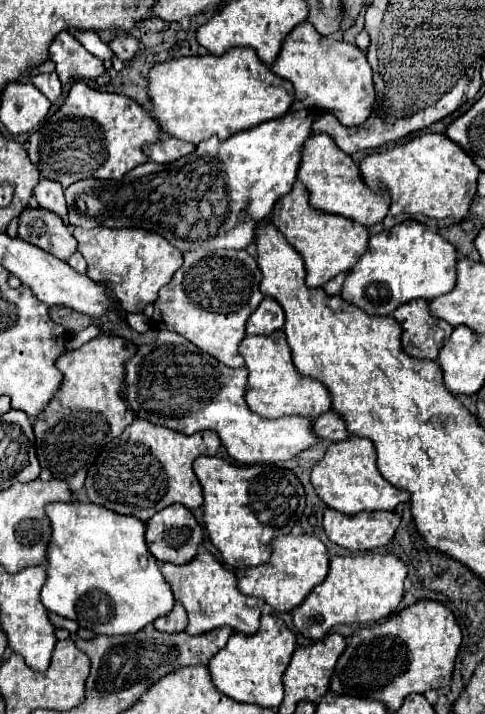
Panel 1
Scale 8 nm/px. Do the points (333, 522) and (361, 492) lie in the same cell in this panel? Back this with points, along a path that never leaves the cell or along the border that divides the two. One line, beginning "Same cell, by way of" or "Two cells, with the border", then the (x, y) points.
Two cells, with the border (325, 507), (337, 510), (337, 512), (341, 512), (341, 514), (348, 515), (360, 514), (366, 511), (377, 511)

